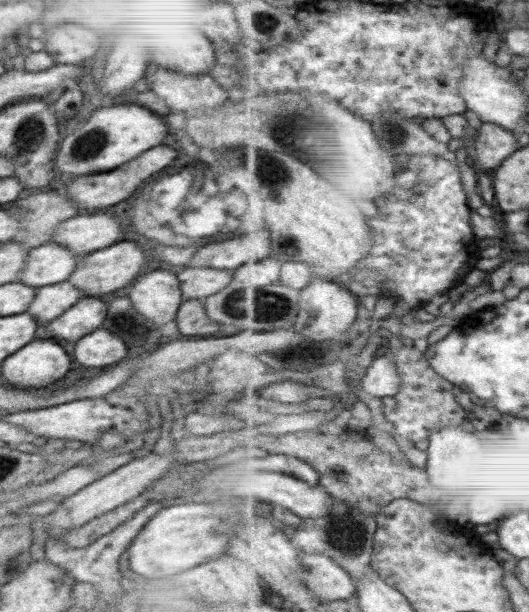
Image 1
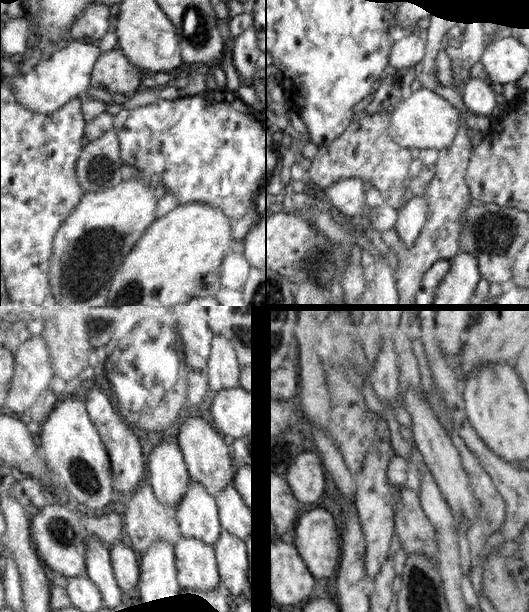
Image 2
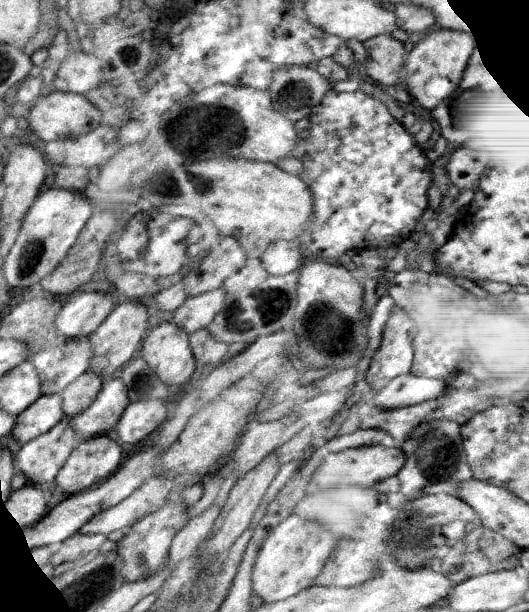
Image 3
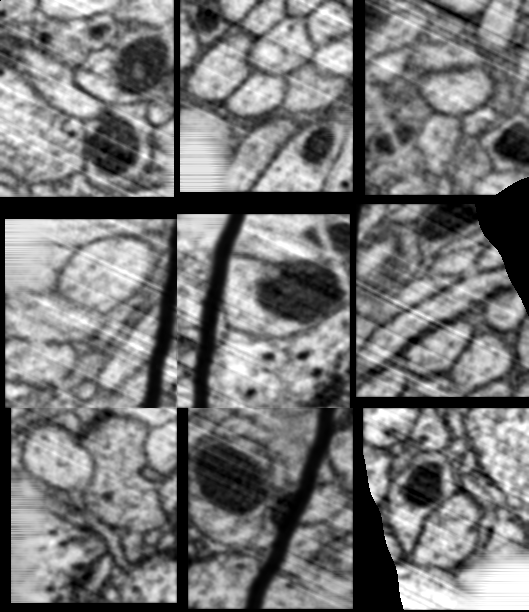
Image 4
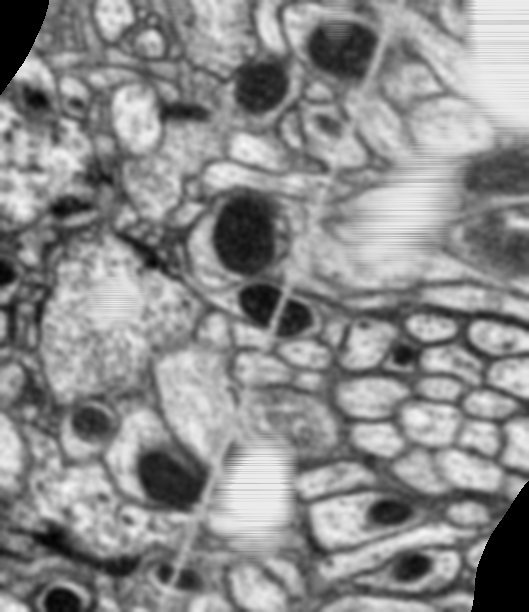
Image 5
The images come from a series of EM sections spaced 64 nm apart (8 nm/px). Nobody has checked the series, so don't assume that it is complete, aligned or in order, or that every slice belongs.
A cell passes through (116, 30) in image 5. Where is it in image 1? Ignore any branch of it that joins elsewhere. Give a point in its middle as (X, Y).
(521, 535)

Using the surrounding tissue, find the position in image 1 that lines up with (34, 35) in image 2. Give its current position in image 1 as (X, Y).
(524, 63)

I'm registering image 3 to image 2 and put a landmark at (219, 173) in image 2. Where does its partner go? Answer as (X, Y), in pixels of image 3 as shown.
(355, 199)

